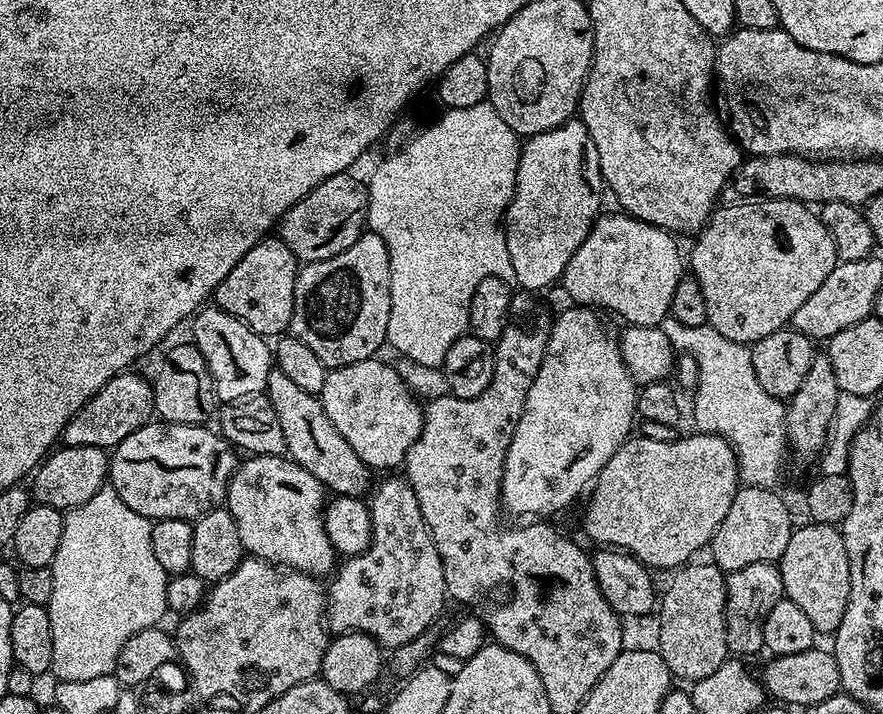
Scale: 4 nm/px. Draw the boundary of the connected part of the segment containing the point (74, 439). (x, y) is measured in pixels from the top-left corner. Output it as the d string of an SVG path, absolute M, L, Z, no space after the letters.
M125 370L110 378L110 382L106 382L106 386L102 386L102 390L98 390L98 394L88 399L82 410L78 410L78 414L74 414L70 422L66 422L62 440L69 448L94 446L112 450L117 444L130 438L134 430L149 423L153 416L151 383L147 379L144 381L136 370Z

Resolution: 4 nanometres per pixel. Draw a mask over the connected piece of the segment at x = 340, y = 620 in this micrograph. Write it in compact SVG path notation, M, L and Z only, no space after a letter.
M396 474L389 476L392 477L377 488L375 485L370 492L372 541L369 548L357 556L347 557L345 564L335 569L332 585L327 585L326 627L332 634L364 632L391 650L433 627L432 623L444 608L448 587L438 546L422 518L414 490L407 479Z

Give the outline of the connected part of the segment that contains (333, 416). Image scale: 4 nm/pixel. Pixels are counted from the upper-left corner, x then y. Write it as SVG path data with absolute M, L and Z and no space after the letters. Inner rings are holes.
M380 358L331 369L318 395L326 418L334 422L334 430L350 442L350 450L362 458L369 470L399 469L424 425L421 401L414 398L395 367L383 364Z

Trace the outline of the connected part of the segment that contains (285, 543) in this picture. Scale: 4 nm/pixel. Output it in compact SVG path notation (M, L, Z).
M252 454L247 459L248 461L245 464L243 461L232 475L226 497L228 513L234 518L234 526L238 526L238 538L242 538L245 553L249 557L265 560L268 564L277 565L285 570L305 572L308 576L317 578L324 578L324 575L327 577L337 563L338 553L332 547L324 529L326 505L324 485L318 482L318 478L314 478L314 474L310 474L310 470L302 470L302 466L298 466L287 455Z

